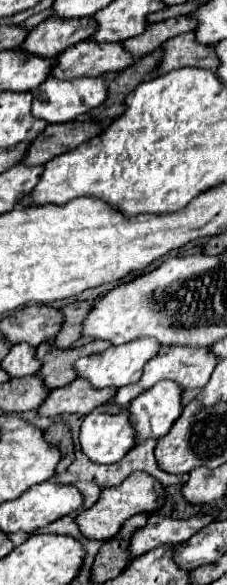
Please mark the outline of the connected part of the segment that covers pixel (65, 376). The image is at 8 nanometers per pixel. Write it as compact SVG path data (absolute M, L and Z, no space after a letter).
M102 339L90 341L90 343L80 345L80 347L72 347L72 349L58 349L52 341L46 341L36 351L38 359L42 361L42 369L40 369L38 375L44 377L44 381L50 389L64 387L64 385L72 383L78 377L78 373L74 369L74 363L80 357L100 353L108 347L110 347L110 343L102 341Z

